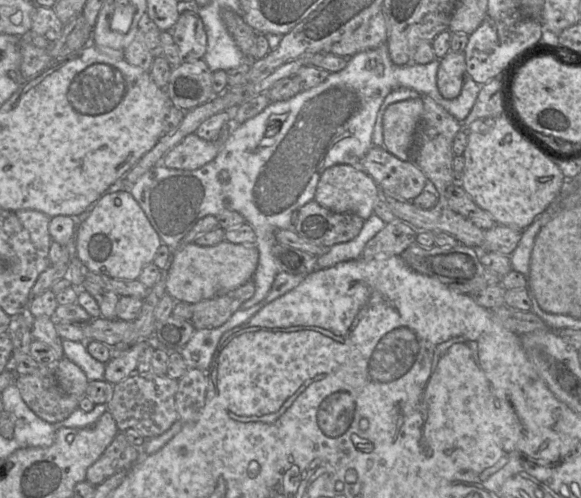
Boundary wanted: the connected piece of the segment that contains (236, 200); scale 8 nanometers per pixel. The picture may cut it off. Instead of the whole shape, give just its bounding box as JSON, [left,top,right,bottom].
[130,42,481,310]

